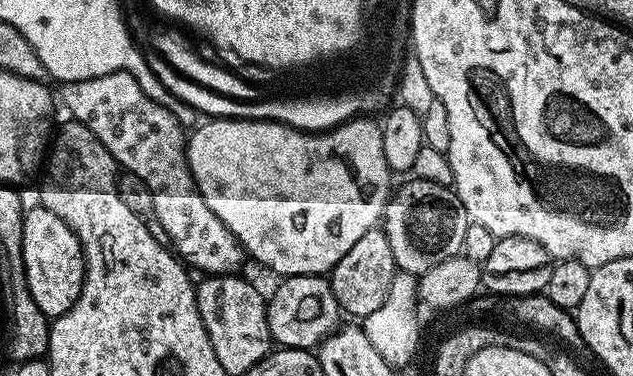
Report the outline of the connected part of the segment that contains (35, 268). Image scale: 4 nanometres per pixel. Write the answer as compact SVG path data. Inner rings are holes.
M27 207L24 212L22 261L28 278L28 290L47 318L63 316L78 300L86 277L86 256L78 235L52 210Z

